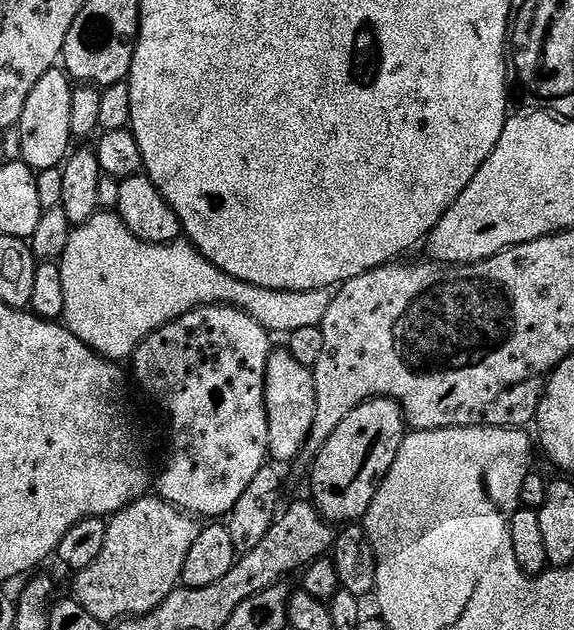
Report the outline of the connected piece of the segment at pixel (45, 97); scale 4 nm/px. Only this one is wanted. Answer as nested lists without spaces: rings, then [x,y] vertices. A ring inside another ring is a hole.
[[[57,66],[47,74],[43,74],[43,78],[39,78],[39,82],[35,82],[35,90],[31,90],[31,94],[27,98],[27,106],[23,106],[23,114],[19,125],[22,132],[21,159],[25,161],[27,167],[37,172],[61,168],[70,155],[71,147],[69,148],[69,144],[74,143],[71,134],[71,98],[73,97],[73,90],[74,85],[71,83],[70,77]]]

